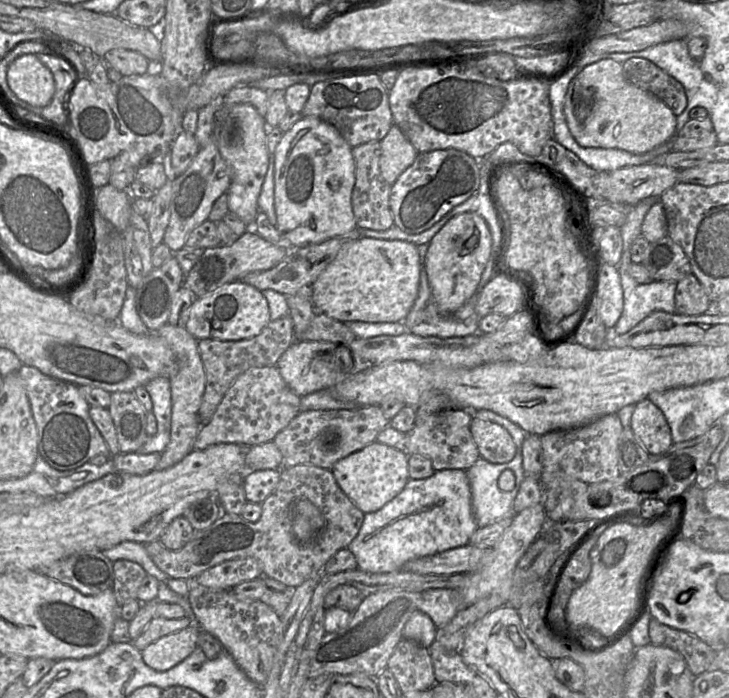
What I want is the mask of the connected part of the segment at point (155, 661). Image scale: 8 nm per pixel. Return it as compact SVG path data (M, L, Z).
M196 624L160 638L142 652L145 664L158 672L165 672L189 657L197 648L200 629Z

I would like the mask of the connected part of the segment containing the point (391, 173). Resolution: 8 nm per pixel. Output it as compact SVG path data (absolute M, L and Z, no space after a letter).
M395 124L380 141L379 167L385 181L392 185L419 154L403 131Z

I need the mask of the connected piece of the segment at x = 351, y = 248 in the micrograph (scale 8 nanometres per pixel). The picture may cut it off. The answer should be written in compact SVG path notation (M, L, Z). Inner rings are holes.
M368 237L349 240L312 283L311 301L318 313L340 322L403 322L417 298L420 271L418 247L411 242Z

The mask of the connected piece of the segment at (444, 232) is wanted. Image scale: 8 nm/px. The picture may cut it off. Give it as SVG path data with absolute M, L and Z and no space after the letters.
M476 213L454 216L435 234L429 242L424 268L439 310L455 312L475 293L491 255L491 232L486 221Z

